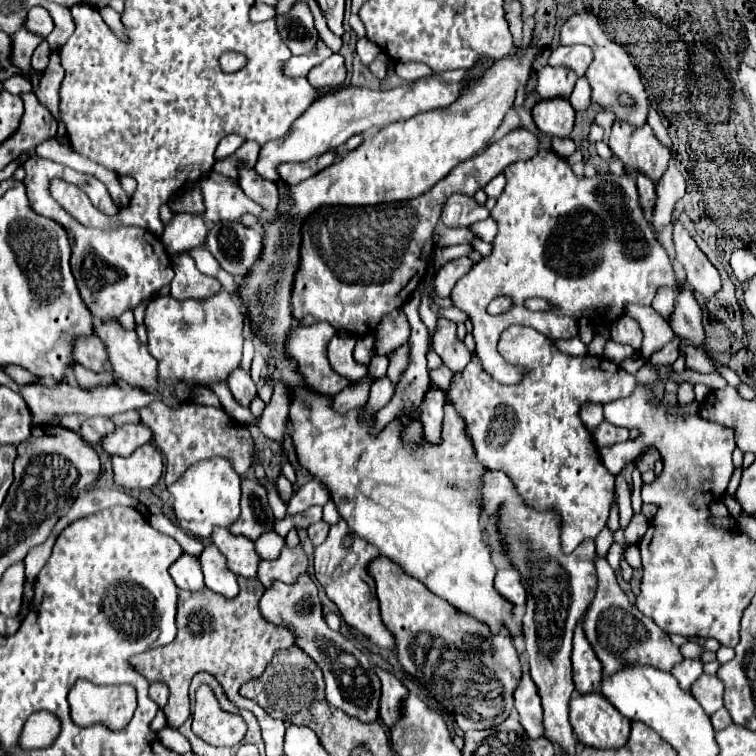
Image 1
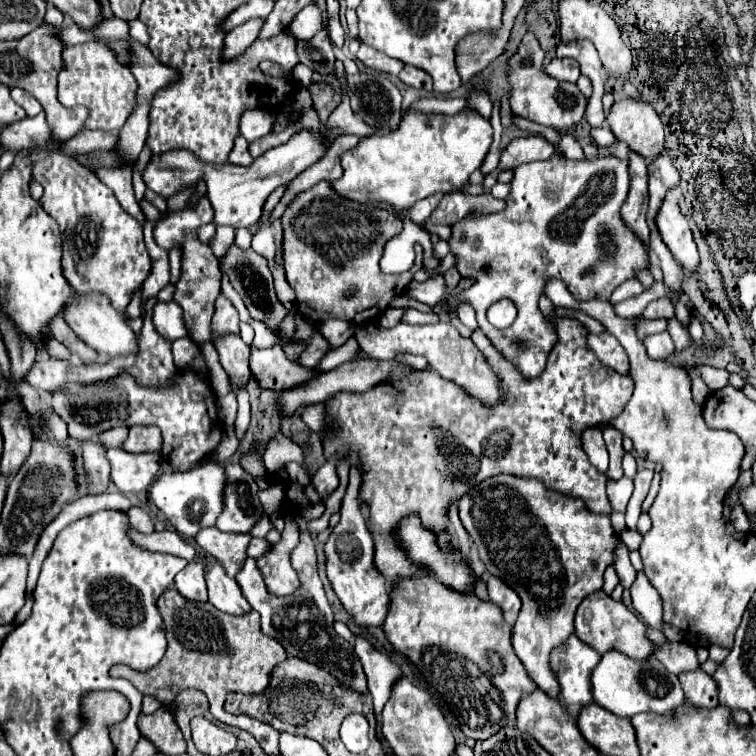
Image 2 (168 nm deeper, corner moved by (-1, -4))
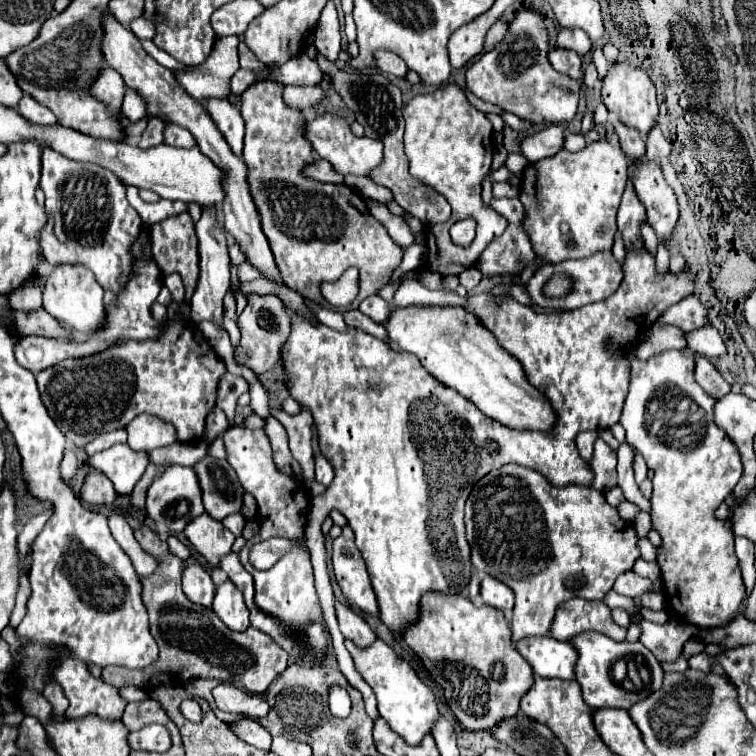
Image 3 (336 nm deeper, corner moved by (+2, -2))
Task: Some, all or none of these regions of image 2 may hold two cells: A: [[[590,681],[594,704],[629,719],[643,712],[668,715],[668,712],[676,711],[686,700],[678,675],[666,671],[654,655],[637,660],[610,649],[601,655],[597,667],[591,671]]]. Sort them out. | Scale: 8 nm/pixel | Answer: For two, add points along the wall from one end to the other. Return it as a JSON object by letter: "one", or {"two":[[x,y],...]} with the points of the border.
{"A":"one"}

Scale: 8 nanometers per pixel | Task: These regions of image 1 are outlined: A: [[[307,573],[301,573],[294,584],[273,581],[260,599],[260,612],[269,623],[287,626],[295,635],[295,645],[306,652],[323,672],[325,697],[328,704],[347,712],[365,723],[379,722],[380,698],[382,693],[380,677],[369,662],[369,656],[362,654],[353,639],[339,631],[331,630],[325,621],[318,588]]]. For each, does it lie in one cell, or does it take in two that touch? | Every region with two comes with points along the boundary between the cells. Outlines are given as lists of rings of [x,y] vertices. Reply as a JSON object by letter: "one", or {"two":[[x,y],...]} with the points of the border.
{"A":"one"}

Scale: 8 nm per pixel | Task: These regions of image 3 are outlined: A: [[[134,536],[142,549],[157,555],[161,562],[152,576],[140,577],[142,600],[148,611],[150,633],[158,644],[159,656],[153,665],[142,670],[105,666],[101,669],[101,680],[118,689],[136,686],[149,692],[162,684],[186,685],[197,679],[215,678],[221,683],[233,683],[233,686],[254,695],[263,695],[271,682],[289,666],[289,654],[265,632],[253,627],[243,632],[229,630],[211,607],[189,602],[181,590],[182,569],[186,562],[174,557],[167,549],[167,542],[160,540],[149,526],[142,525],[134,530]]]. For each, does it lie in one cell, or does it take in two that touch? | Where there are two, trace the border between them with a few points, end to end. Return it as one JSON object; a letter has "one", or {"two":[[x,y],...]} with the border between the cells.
{"A":"one"}

